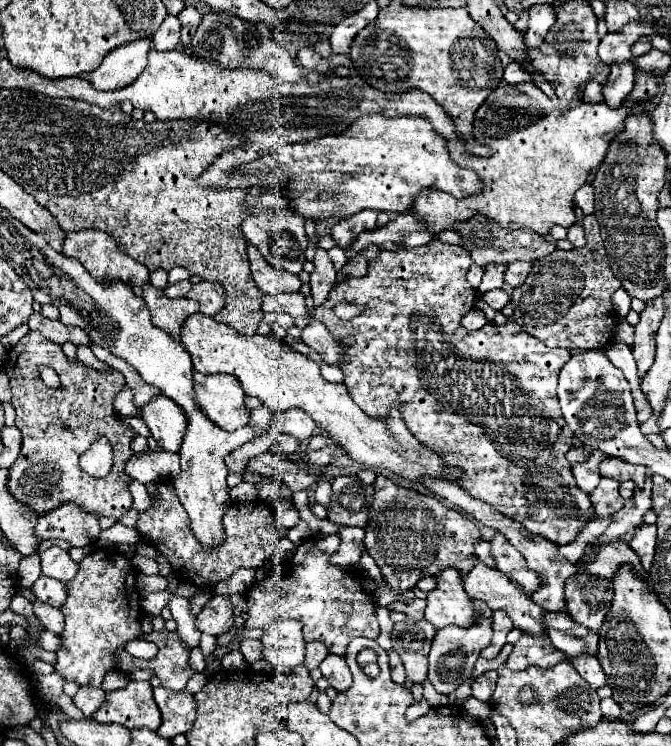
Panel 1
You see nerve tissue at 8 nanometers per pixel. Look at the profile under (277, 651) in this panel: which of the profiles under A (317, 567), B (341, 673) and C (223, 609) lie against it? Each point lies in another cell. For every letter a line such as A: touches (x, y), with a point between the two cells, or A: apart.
A: touches (290, 618)
B: apart
C: apart

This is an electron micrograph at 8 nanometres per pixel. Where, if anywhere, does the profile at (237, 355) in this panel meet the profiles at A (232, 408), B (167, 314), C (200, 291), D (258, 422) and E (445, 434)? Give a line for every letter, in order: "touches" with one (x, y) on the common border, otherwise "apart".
A: touches (224, 373)
B: touches (184, 323)
C: touches (206, 314)
D: touches (268, 407)
E: touches (406, 428)

